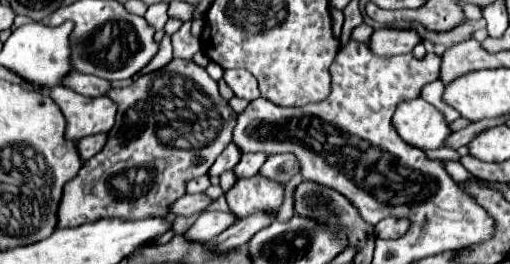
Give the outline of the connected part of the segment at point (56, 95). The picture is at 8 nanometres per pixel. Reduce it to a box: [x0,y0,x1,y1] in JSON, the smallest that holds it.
[51,86,117,142]

